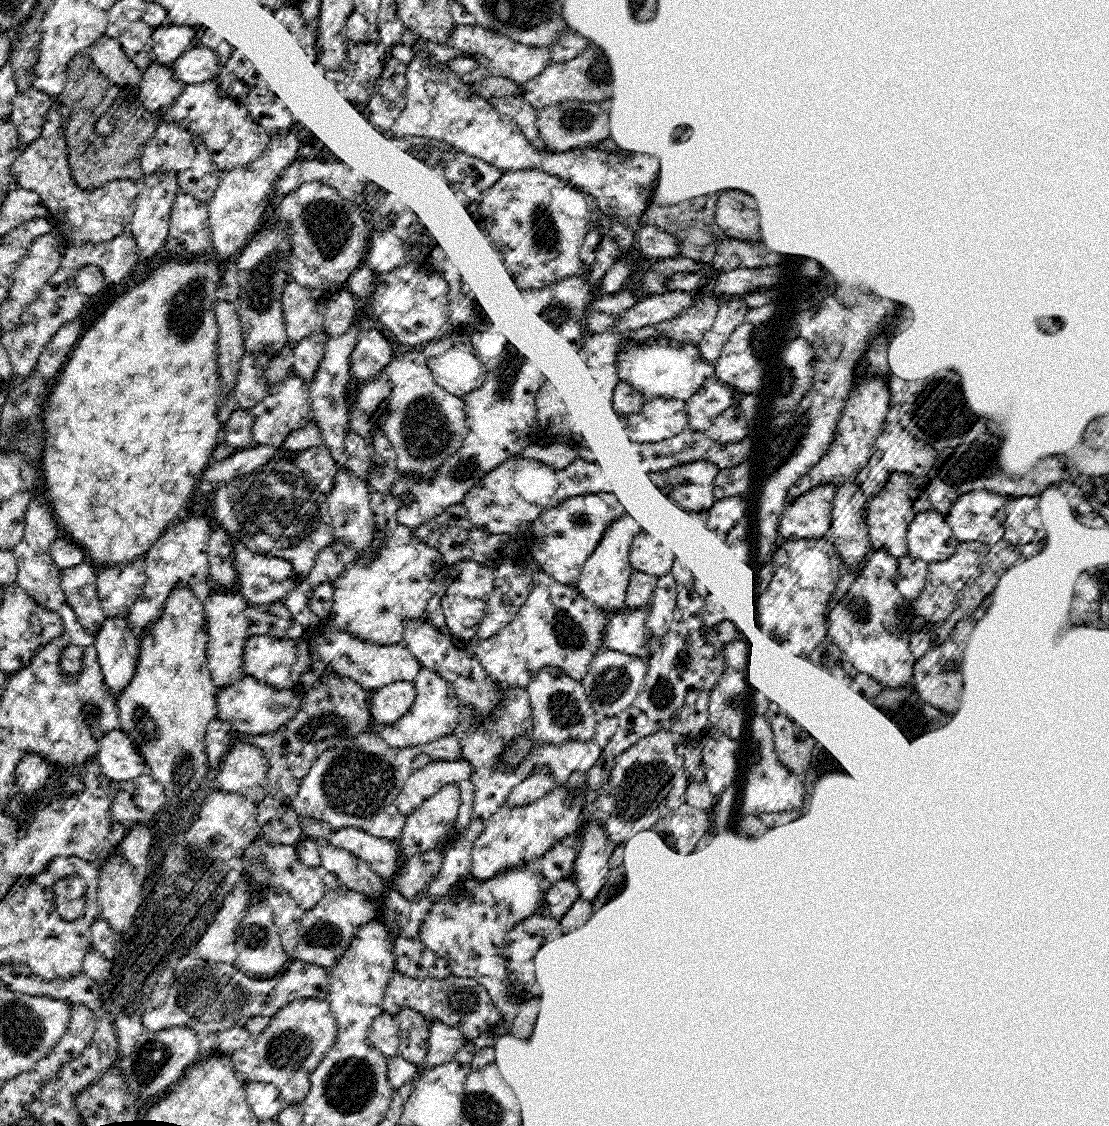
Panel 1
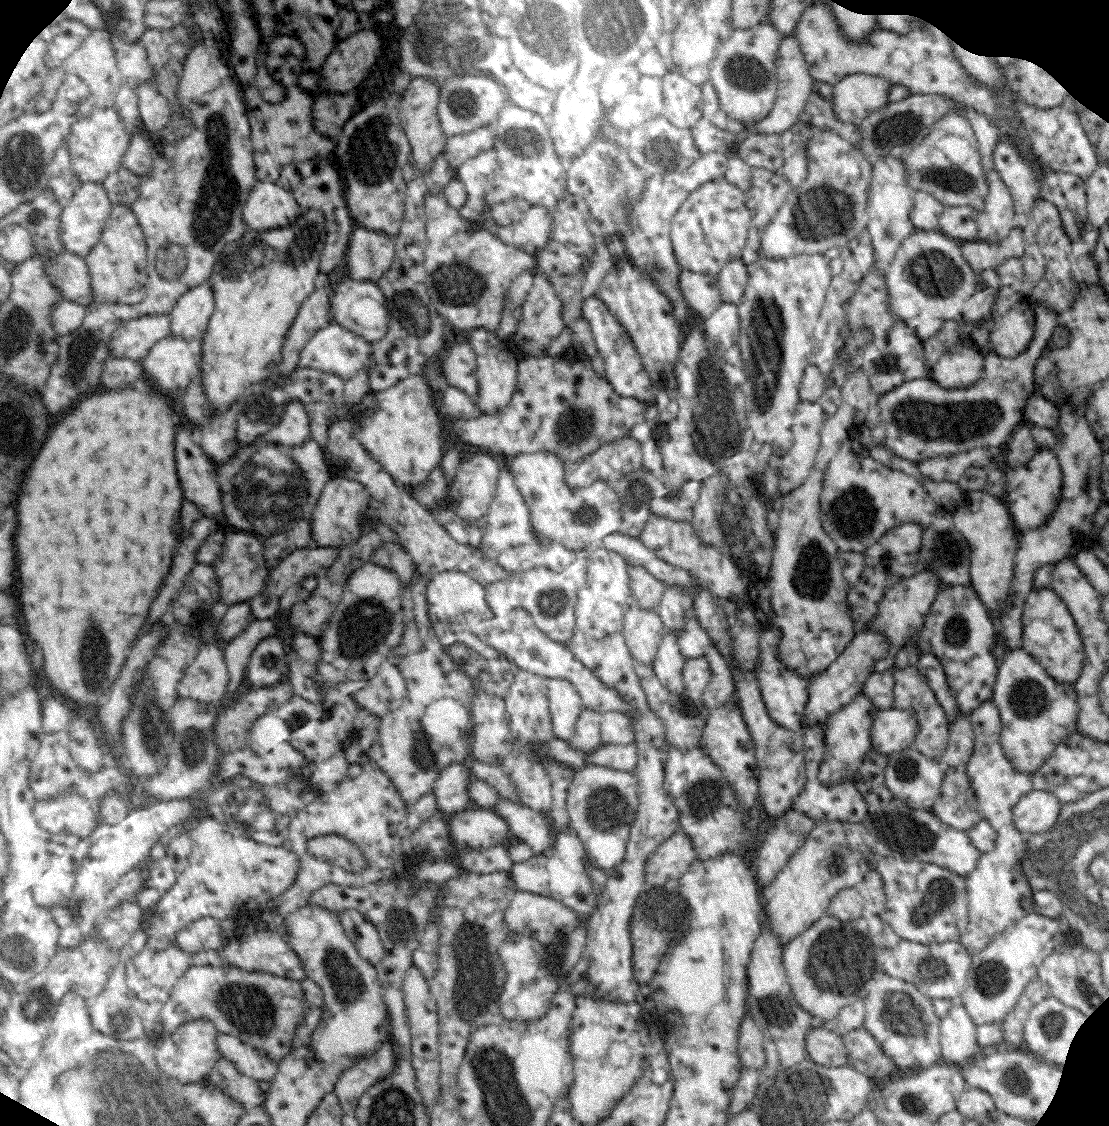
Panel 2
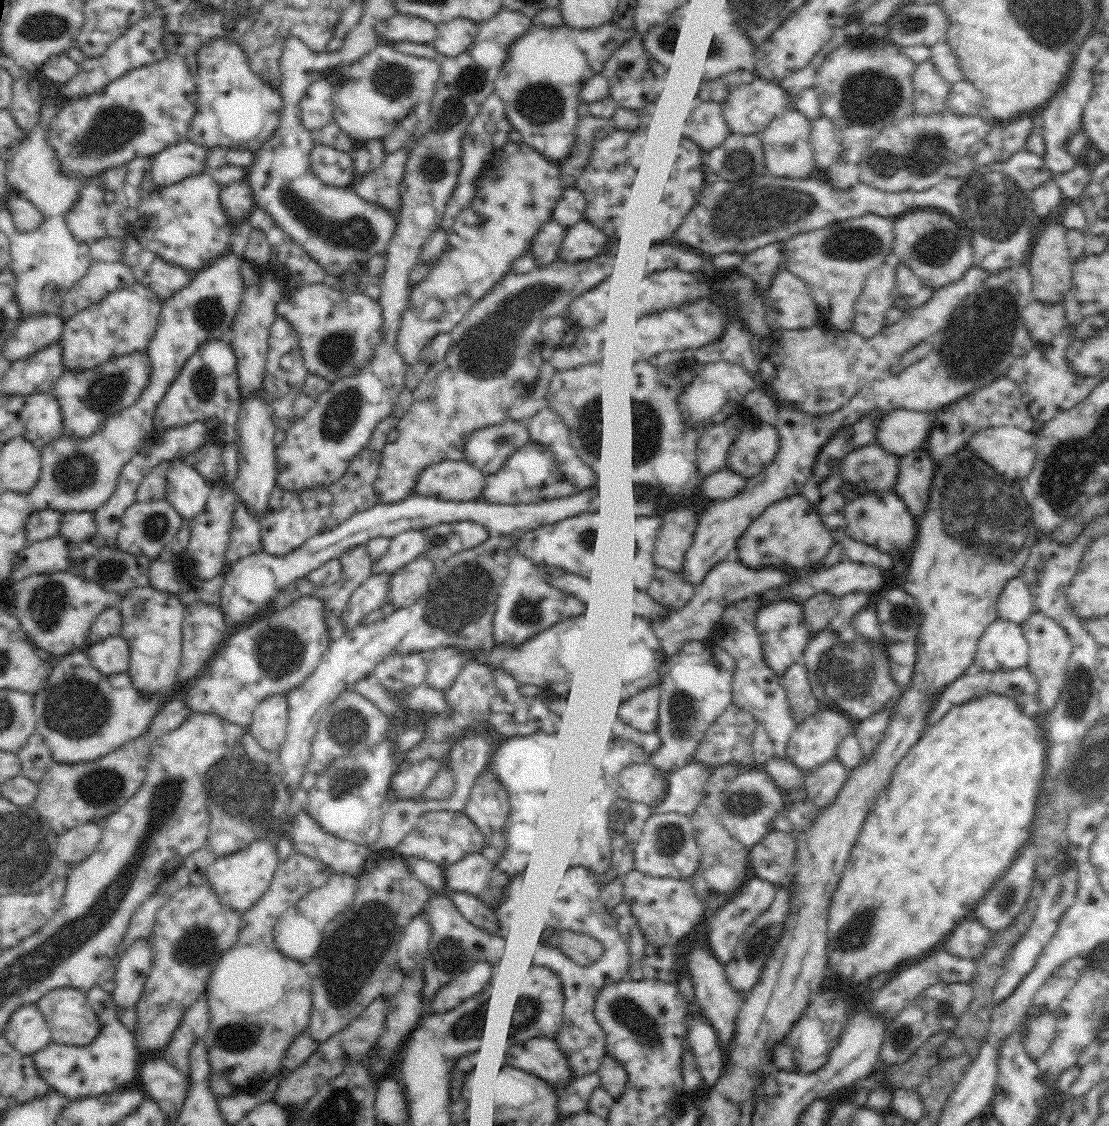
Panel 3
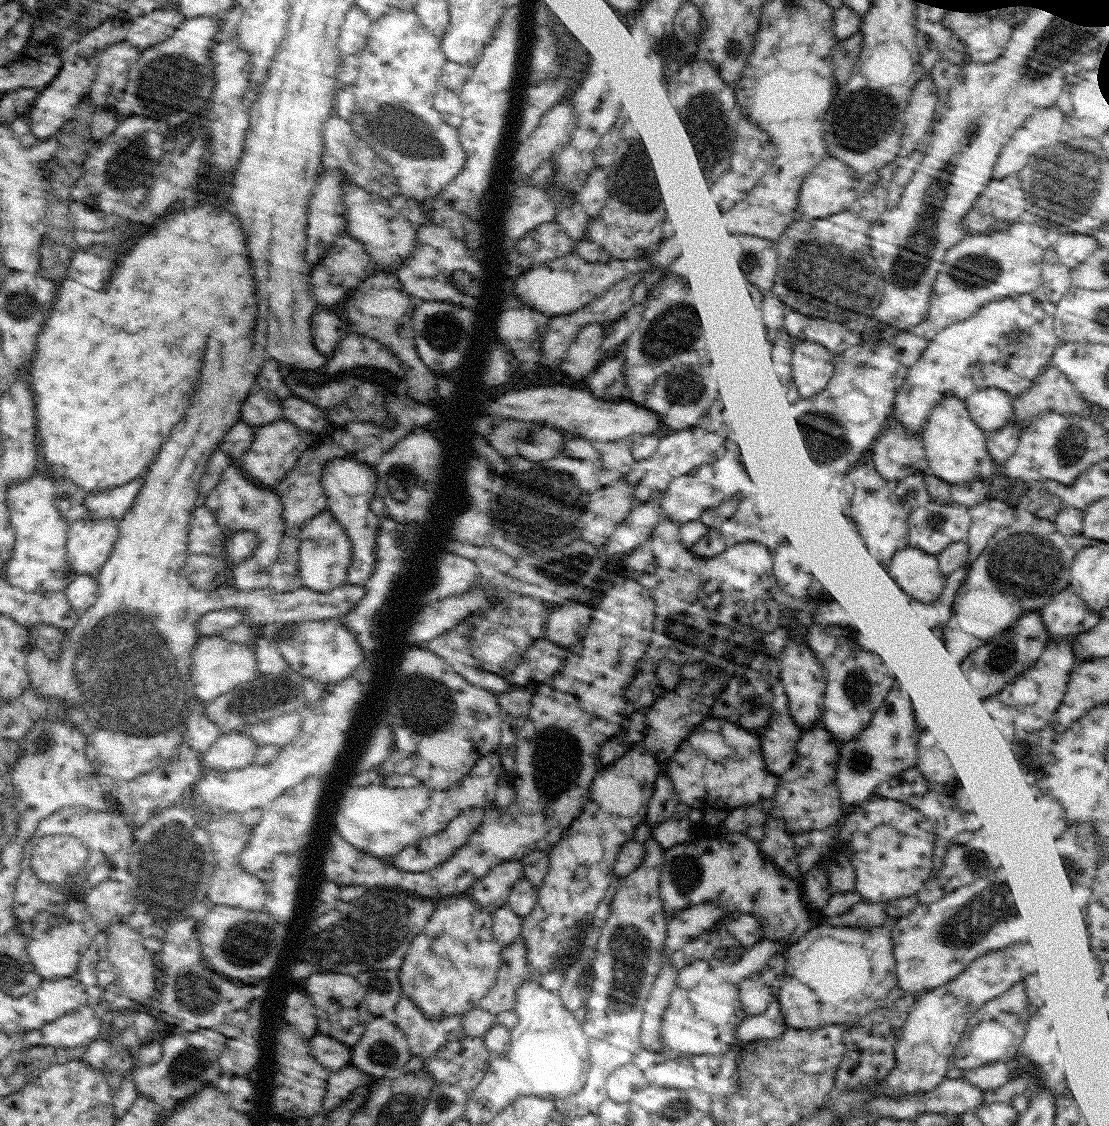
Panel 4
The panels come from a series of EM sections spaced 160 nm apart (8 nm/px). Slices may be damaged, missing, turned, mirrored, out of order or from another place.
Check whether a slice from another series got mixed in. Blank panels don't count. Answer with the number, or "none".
none

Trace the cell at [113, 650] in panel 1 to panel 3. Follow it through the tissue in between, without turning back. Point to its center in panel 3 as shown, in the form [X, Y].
[1015, 604]

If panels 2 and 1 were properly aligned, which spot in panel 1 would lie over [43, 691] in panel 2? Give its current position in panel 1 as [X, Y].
[166, 227]

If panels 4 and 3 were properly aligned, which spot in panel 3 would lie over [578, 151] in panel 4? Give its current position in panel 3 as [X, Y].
[431, 970]

